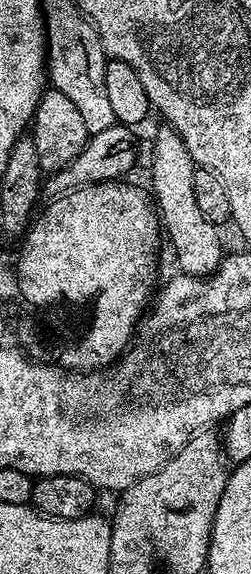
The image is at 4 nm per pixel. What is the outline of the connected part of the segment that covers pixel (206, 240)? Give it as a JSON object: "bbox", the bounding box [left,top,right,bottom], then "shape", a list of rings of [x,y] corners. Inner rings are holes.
{"bbox":[150,127,226,277],"shape":[[[163,127],[156,133],[156,138],[152,141],[152,185],[150,184],[150,193],[154,198],[154,204],[156,206],[156,212],[158,214],[159,224],[162,226],[162,233],[168,236],[168,241],[172,244],[172,253],[176,256],[176,261],[180,264],[178,267],[180,273],[189,273],[191,277],[207,277],[208,274],[214,272],[215,269],[220,266],[221,257],[225,256],[226,248],[220,242],[221,230],[214,223],[210,223],[210,219],[206,219],[206,215],[202,215],[202,211],[198,208],[198,202],[194,199],[194,171],[198,168],[195,161],[192,160],[190,151],[186,151],[186,143],[182,143],[182,135],[178,135],[178,131],[174,131],[171,127]]]}

